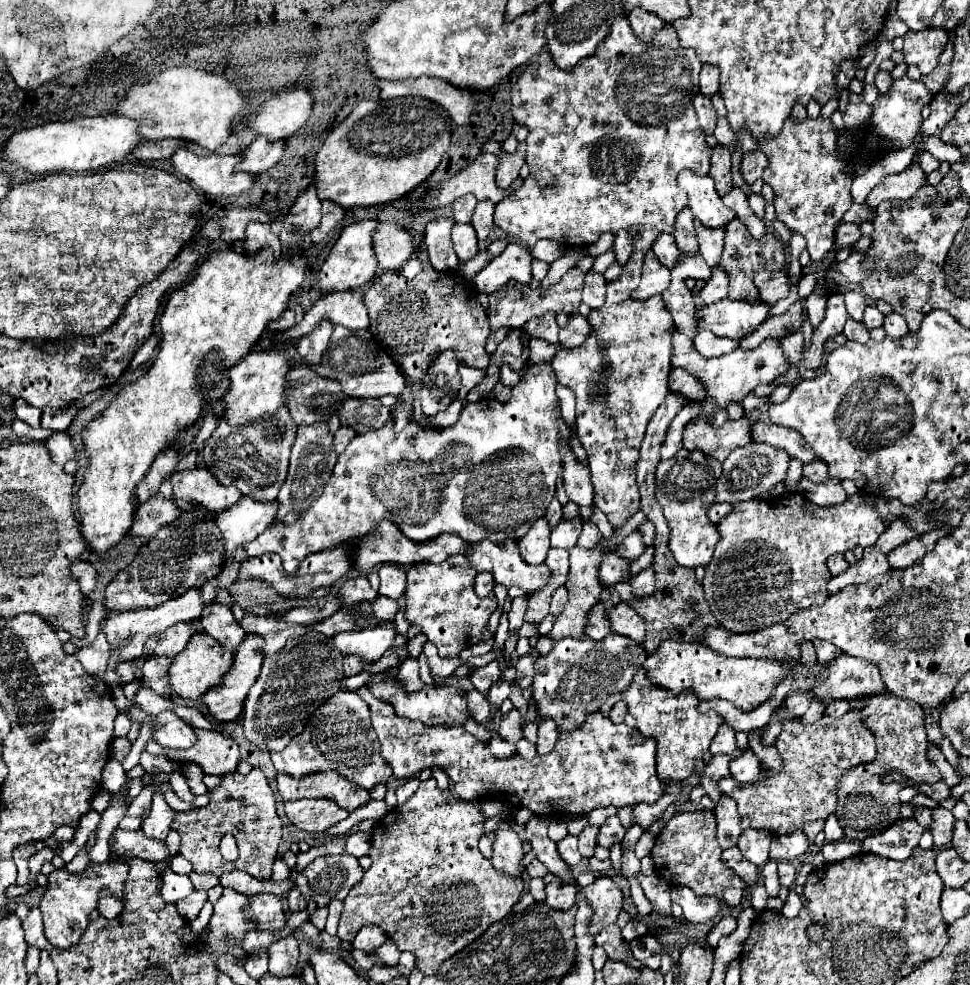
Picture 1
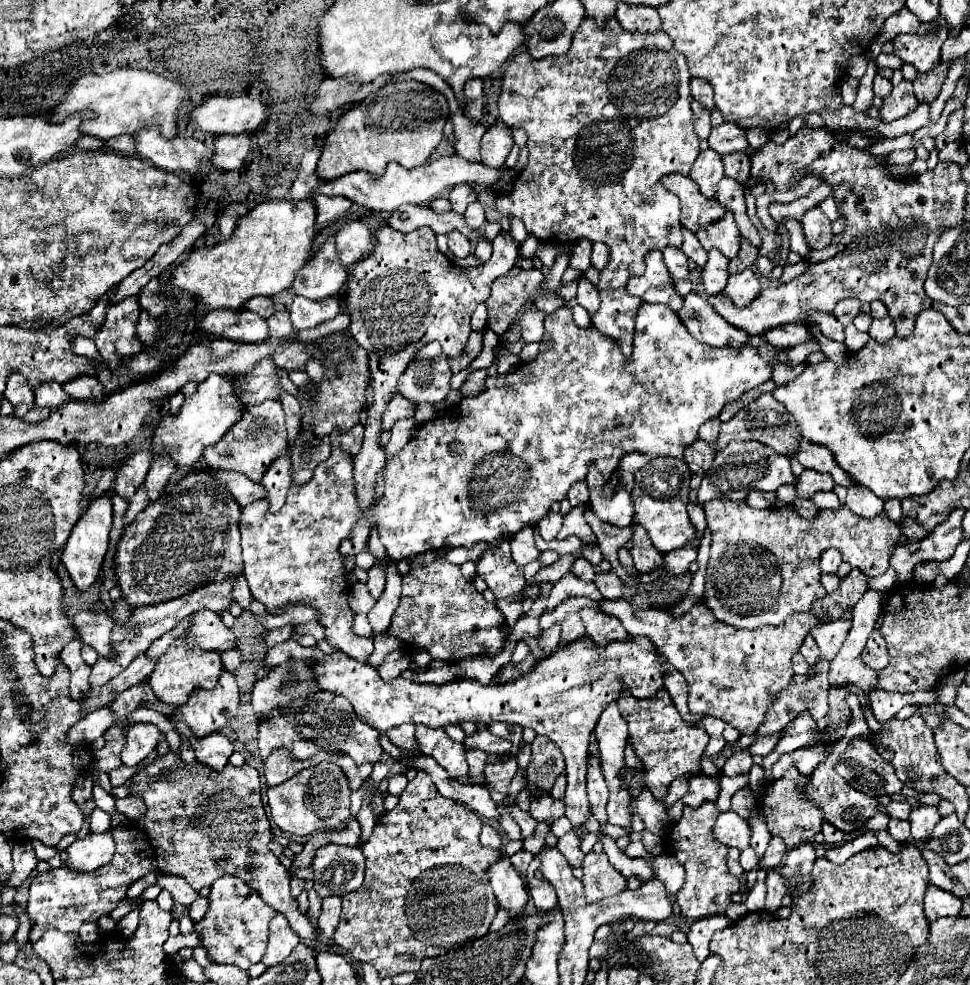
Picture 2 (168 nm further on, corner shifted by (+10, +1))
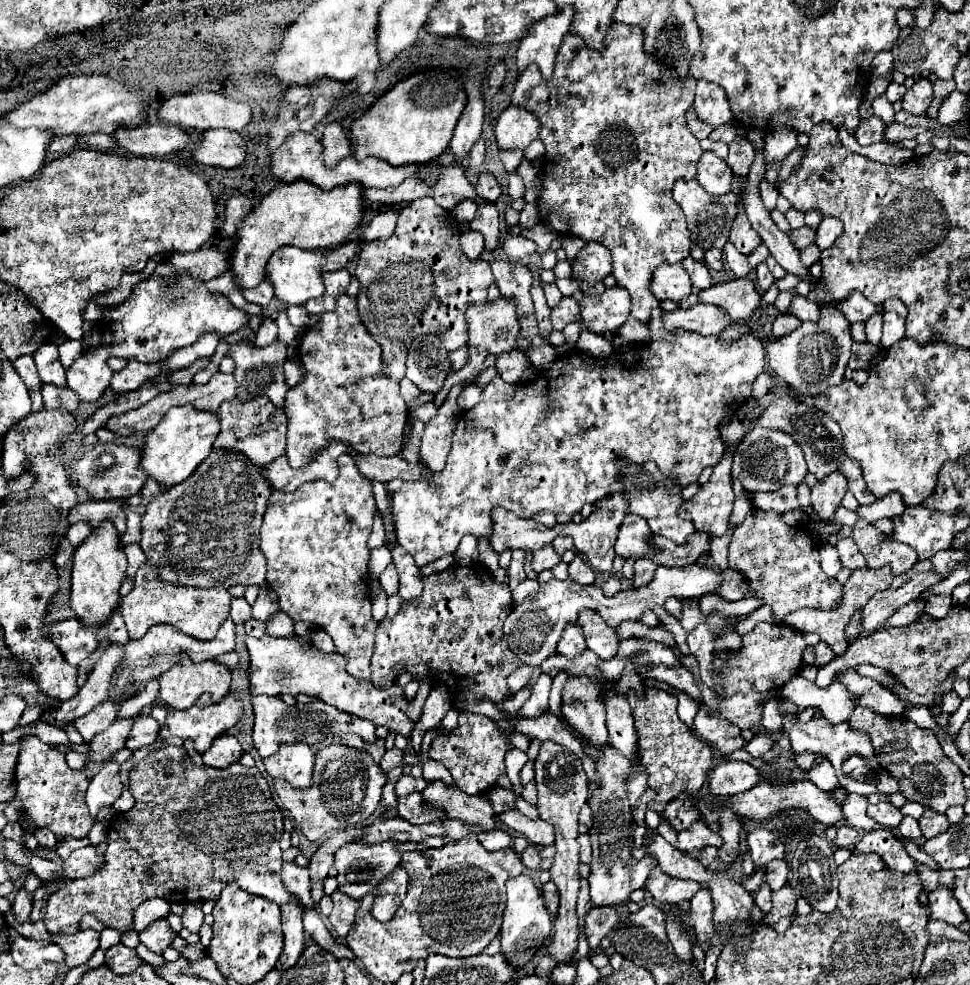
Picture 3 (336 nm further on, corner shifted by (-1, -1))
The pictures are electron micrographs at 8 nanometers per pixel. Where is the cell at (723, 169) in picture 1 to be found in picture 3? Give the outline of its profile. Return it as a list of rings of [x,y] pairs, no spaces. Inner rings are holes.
[[[703,152],[697,166],[697,180],[707,192],[711,192],[713,196],[719,196],[719,194],[731,192],[733,172],[723,158],[715,156],[713,152]]]

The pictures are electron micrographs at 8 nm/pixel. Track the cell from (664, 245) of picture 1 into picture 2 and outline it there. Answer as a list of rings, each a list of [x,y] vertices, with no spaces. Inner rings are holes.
[[[670,246],[668,250],[664,250],[664,260],[666,260],[666,266],[668,266],[668,270],[672,272],[674,280],[688,280],[688,278],[690,278],[688,258],[684,256],[682,250]]]

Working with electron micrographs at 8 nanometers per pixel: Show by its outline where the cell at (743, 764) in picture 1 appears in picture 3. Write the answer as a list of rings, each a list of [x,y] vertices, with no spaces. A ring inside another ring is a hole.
[[[759,734],[759,736],[755,736],[755,738],[745,746],[745,750],[749,752],[751,758],[761,758],[765,752],[771,750],[771,746],[773,746],[771,736],[769,736],[769,734]]]

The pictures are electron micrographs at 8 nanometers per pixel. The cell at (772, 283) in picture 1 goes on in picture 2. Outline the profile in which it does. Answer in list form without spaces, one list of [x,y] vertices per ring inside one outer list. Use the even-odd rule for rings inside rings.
[[[750,268],[738,274],[730,274],[726,288],[722,290],[722,294],[726,298],[730,298],[736,306],[748,306],[756,294],[760,294],[760,282],[758,282],[758,274],[752,272]]]

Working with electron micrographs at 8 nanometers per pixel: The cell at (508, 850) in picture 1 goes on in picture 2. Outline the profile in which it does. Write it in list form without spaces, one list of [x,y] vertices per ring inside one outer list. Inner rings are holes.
[[[500,856],[500,860],[488,868],[488,878],[498,900],[498,908],[506,910],[510,918],[524,916],[524,908],[528,904],[528,890],[520,874],[510,864],[508,856]]]

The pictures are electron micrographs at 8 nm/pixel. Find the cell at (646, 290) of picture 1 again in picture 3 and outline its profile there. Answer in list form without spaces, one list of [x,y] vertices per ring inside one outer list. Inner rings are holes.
[[[661,264],[655,268],[653,276],[651,276],[651,294],[657,298],[657,300],[665,300],[665,298],[671,298],[671,300],[683,300],[687,294],[691,294],[691,278],[689,274],[685,272],[683,264],[675,264],[675,266],[669,266],[669,264]]]

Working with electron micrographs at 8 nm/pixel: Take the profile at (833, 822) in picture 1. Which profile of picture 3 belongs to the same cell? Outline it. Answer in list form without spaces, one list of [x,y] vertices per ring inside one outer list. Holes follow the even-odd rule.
[[[839,826],[837,828],[837,838],[835,838],[837,848],[849,848],[851,850],[859,840],[861,840],[861,832],[855,830],[853,826]]]

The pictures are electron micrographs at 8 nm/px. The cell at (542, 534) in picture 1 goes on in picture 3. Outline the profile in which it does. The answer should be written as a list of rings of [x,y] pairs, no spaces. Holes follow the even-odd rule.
[[[547,544],[547,546],[543,546],[541,550],[535,550],[535,552],[533,552],[533,562],[531,562],[531,566],[533,566],[535,572],[551,570],[559,560],[561,560],[561,556],[553,550],[551,544]]]

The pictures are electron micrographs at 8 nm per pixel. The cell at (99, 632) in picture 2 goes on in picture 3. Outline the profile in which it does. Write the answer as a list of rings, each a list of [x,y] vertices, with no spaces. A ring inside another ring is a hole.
[[[69,618],[53,624],[49,634],[67,662],[79,666],[79,662],[85,660],[99,644],[99,628],[99,624],[83,624],[79,618]]]

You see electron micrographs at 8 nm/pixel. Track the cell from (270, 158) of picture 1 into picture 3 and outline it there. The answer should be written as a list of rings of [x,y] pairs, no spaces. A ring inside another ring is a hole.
[[[207,130],[201,142],[193,148],[197,162],[205,166],[237,168],[247,158],[247,142],[239,132],[231,130]]]

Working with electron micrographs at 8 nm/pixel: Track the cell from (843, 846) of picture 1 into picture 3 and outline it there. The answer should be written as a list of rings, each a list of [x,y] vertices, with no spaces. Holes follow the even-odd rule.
[[[883,828],[863,834],[859,844],[855,844],[855,848],[851,852],[853,854],[875,852],[875,854],[883,856],[883,860],[899,872],[913,872],[915,870],[915,860],[905,852],[903,842],[893,832],[883,830]]]

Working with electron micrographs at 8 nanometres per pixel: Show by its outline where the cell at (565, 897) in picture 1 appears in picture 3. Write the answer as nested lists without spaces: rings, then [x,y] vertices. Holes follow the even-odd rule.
[[[547,882],[543,884],[543,900],[545,900],[545,906],[551,914],[557,914],[557,906],[559,906],[559,892],[555,888],[553,882]]]

